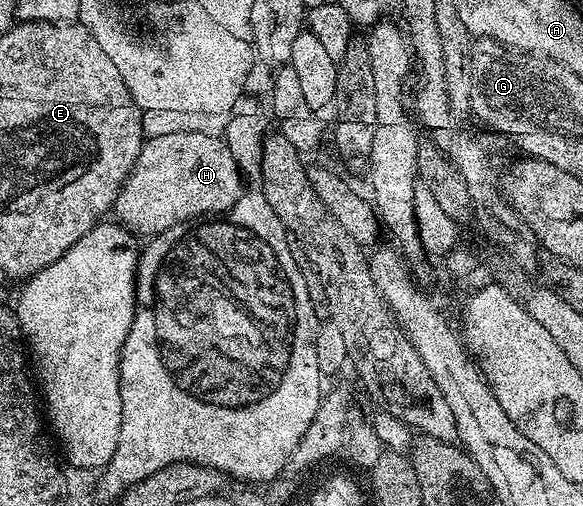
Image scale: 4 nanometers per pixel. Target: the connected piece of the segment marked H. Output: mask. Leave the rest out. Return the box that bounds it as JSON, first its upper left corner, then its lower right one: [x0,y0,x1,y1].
[114,131,241,237]

